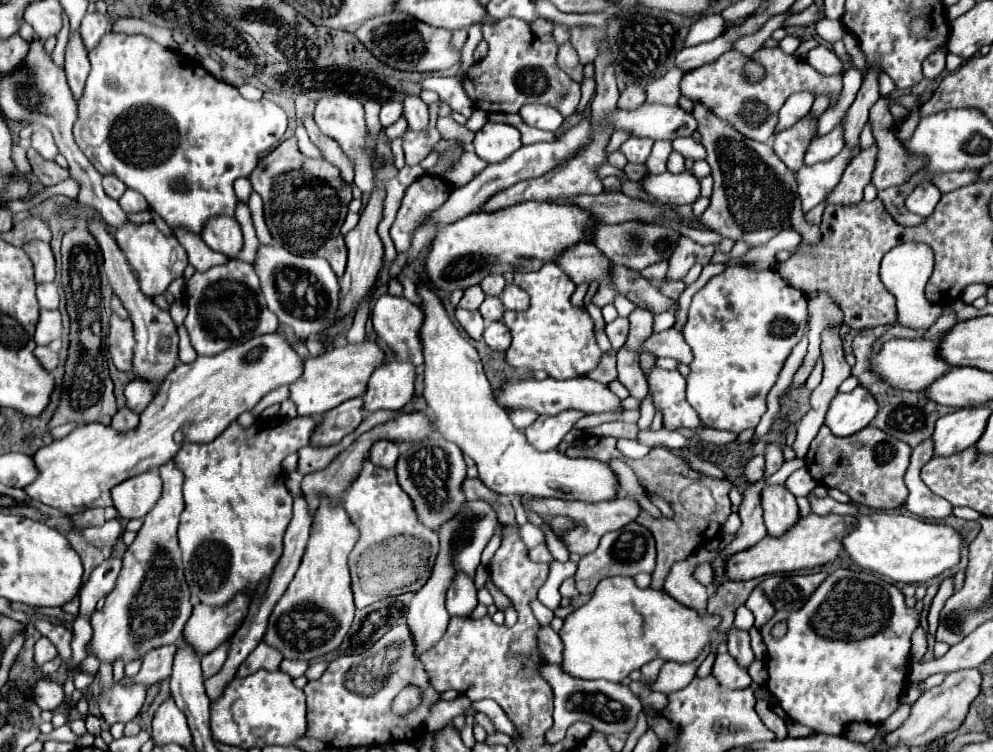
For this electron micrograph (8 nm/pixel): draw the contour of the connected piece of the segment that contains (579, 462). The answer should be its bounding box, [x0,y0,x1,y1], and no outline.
[416,283,620,501]

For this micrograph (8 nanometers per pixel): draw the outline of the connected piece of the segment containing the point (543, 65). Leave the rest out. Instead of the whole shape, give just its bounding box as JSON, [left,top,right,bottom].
[458,17,580,117]

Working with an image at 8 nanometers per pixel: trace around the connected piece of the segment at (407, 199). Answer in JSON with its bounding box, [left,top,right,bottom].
[390,175,452,253]

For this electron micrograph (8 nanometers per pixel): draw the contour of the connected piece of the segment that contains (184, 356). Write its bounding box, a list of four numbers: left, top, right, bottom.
[178,325,198,363]

